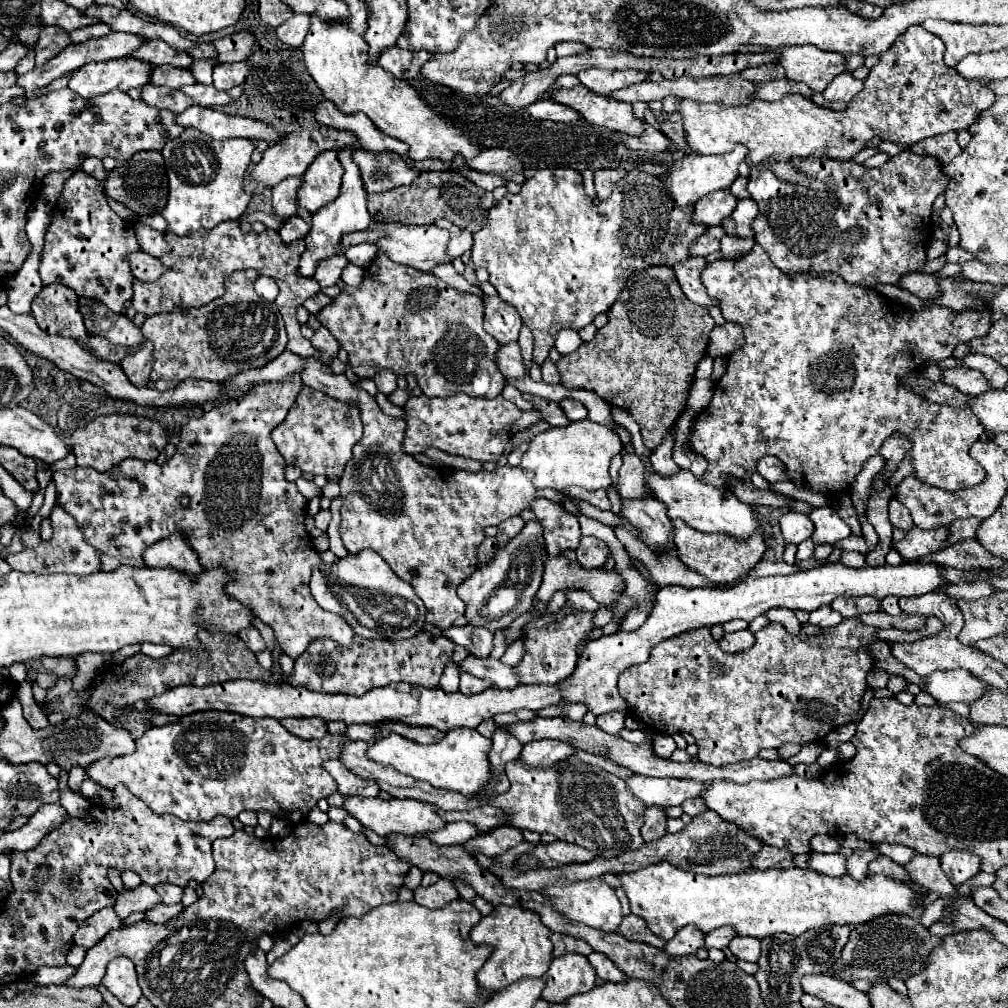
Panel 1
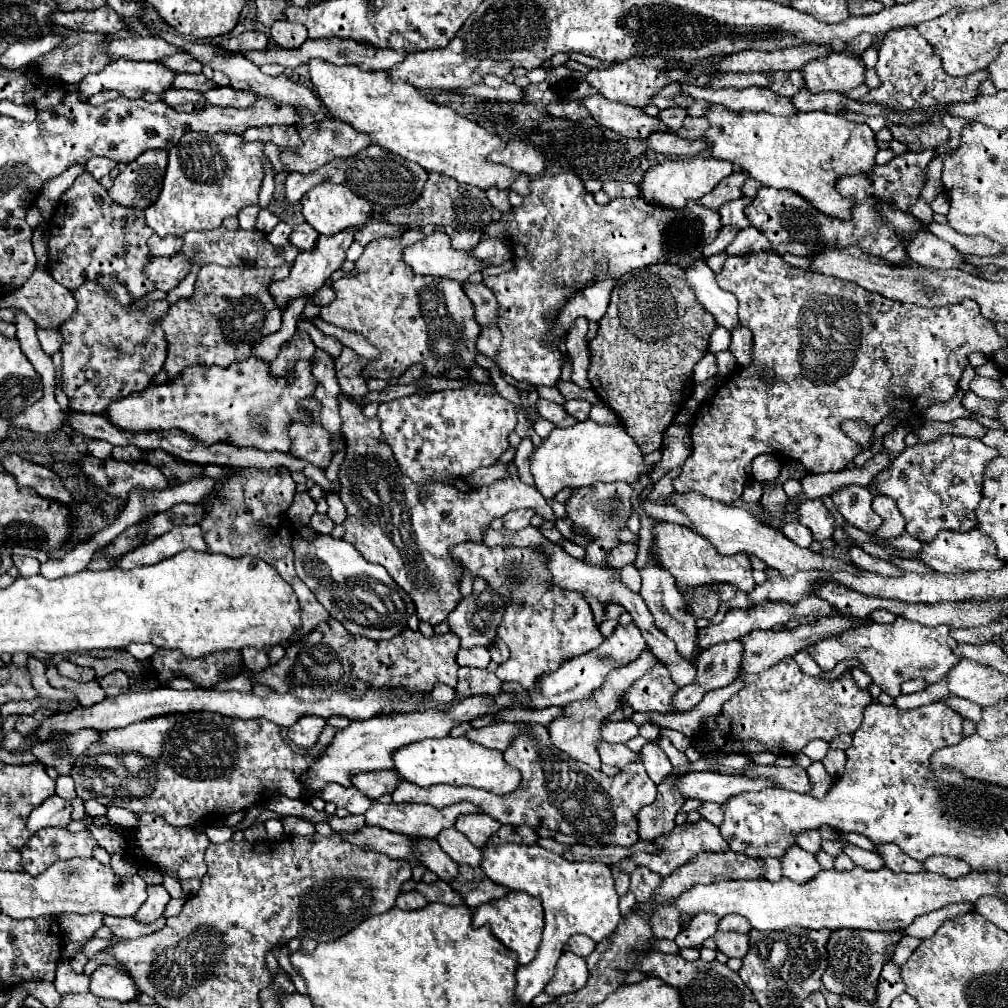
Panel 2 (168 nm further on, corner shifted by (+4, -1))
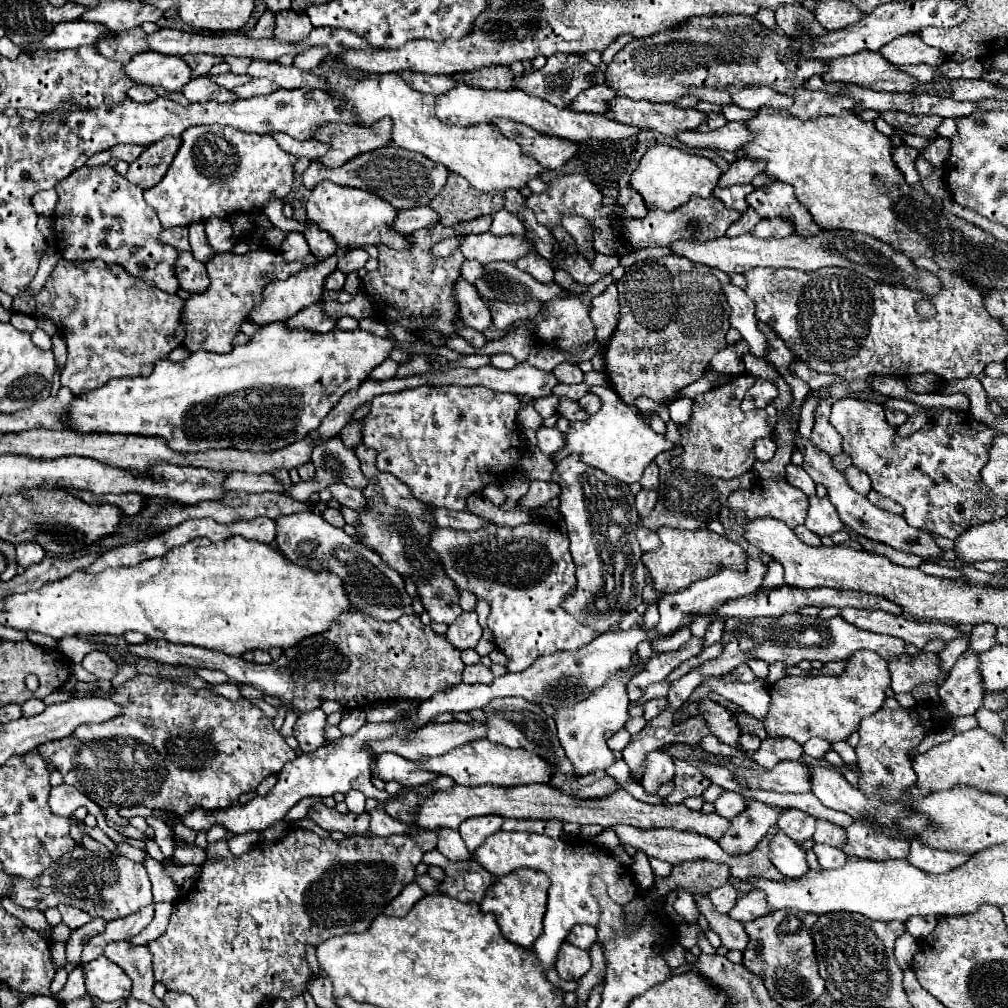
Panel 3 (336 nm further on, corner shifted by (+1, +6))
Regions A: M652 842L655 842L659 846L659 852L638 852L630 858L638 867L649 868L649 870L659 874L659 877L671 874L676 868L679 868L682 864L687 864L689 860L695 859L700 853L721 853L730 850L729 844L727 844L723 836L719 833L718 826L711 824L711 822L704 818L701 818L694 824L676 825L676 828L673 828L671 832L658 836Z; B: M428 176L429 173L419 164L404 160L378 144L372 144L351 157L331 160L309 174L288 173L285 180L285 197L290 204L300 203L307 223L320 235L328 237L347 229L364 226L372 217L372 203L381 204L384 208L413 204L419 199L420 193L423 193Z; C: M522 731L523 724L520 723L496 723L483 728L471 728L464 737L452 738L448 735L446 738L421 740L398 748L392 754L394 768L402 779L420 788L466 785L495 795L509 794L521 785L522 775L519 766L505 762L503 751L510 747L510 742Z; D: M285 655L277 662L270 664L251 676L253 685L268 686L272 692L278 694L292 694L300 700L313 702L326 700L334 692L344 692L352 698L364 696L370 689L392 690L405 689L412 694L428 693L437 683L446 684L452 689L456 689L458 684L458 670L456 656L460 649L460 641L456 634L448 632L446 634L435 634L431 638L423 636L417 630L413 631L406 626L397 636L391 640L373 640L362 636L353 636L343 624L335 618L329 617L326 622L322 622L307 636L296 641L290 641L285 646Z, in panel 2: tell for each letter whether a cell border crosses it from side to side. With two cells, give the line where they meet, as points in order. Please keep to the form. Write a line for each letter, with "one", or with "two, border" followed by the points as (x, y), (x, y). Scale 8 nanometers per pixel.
A: one
B: two, border (300, 202), (311, 187), (325, 180), (346, 185), (356, 195), (371, 203)
C: two, border (463, 737), (485, 747), (498, 749), (502, 753)
D: one

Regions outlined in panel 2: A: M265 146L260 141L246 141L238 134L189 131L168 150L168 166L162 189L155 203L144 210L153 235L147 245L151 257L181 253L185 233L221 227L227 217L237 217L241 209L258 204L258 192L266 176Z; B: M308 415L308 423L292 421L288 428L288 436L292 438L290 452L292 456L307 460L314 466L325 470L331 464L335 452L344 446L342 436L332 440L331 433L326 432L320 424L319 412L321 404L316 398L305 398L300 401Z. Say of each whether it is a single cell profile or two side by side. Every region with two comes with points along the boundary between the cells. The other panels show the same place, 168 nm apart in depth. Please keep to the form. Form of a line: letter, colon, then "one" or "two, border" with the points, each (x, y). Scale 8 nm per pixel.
A: two, border (154, 233), (161, 236), (172, 234), (181, 237)
B: one

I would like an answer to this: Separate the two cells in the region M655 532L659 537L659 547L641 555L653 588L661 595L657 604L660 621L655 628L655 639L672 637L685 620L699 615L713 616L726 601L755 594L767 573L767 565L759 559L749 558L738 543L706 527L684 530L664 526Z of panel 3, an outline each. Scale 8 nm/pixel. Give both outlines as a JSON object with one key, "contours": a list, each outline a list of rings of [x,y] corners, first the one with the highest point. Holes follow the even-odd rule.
{"contours":[[[[660,527],[655,530],[659,537],[659,547],[645,551],[641,561],[651,577],[653,588],[661,594],[674,593],[686,589],[694,581],[707,579],[722,569],[743,572],[747,569],[749,554],[738,543],[722,537],[706,527],[696,530]]],[[[749,558],[746,571],[739,572],[727,568],[722,569],[722,571],[711,575],[707,579],[694,581],[686,589],[681,589],[681,591],[674,593],[661,594],[657,604],[660,612],[660,621],[655,628],[655,639],[672,637],[676,631],[680,630],[685,620],[695,619],[699,615],[713,616],[718,608],[721,608],[721,605],[726,604],[726,601],[755,594],[763,582],[765,573],[767,573],[767,565],[763,565],[759,559]]]]}

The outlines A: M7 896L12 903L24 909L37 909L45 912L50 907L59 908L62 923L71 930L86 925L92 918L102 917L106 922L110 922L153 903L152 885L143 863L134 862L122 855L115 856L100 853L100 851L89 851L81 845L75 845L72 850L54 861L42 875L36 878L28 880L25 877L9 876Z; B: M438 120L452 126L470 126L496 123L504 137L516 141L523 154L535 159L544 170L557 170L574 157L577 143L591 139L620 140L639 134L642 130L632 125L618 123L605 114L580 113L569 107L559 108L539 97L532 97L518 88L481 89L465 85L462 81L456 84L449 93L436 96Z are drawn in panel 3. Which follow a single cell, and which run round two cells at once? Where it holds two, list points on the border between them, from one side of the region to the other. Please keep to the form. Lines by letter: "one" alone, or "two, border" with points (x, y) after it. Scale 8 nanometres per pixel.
A: two, border (59, 907), (62, 903), (75, 906), (85, 910), (93, 917)
B: two, border (496, 122), (498, 119), (515, 120), (544, 134), (576, 143)

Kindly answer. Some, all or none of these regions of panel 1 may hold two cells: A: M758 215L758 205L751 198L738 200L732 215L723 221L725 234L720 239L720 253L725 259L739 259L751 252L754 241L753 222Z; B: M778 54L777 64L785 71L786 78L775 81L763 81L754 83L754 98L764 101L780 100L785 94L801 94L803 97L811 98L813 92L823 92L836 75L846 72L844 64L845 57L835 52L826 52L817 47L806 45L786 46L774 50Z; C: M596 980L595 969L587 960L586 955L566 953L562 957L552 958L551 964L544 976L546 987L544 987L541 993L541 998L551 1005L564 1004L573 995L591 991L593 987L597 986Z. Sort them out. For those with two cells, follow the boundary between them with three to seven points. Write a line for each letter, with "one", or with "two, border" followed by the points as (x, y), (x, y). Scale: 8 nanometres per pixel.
A: two, border (725, 234), (739, 237), (753, 239)
B: two, border (786, 78), (804, 82), (813, 91)
C: one

